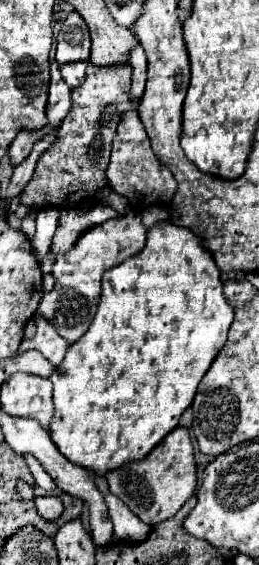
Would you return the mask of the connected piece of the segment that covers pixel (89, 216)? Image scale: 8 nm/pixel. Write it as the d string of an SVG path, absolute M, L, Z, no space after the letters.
M96 204L94 208L90 208L84 214L78 214L74 210L62 210L60 212L60 226L52 238L50 244L50 252L54 254L66 254L68 250L72 250L72 246L76 244L76 240L90 230L92 226L98 226L110 218L118 218L120 214L112 208L112 206L102 206Z

